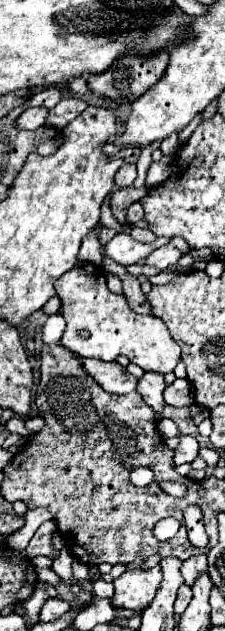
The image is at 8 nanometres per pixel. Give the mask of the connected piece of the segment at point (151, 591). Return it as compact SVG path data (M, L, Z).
M159 565L143 571L131 569L115 579L115 595L111 597L113 609L133 609L143 611L151 605L157 591L161 587L161 571Z

